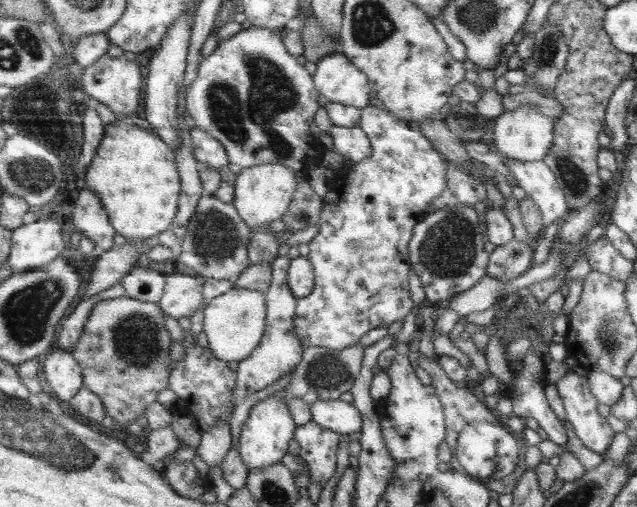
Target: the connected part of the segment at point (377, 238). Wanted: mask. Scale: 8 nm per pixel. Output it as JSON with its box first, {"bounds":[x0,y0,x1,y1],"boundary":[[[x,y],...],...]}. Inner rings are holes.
{"bounds":[296,104,449,350],"boundary":[[[375,104],[362,110],[362,119],[358,126],[368,134],[369,140],[372,142],[373,154],[360,164],[350,164],[349,170],[344,169],[342,172],[338,172],[337,184],[341,188],[337,188],[339,191],[329,191],[323,197],[324,205],[320,222],[318,223],[319,231],[308,244],[310,248],[308,259],[314,266],[316,285],[309,296],[298,299],[296,311],[296,333],[299,335],[300,341],[303,342],[304,350],[311,347],[324,350],[349,348],[359,343],[361,337],[365,336],[370,330],[387,327],[389,324],[397,322],[397,320],[405,320],[413,312],[413,306],[416,306],[416,304],[411,300],[411,292],[409,292],[409,272],[411,272],[412,268],[408,255],[409,243],[412,241],[416,224],[420,221],[420,218],[426,216],[426,210],[429,205],[447,188],[447,168],[449,168],[447,160],[417,128],[403,121],[403,119],[397,118],[396,115],[383,106]]]}

